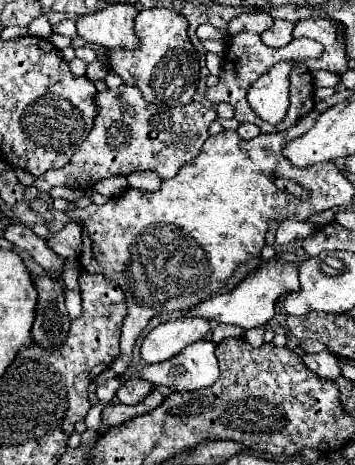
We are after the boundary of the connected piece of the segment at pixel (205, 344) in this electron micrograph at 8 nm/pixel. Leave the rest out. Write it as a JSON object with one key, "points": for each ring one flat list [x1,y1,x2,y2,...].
{"points":[[204,338,186,346,178,356,150,364,144,368,142,378,154,386,166,384,176,390,198,390,214,384,220,376,214,356,214,340]]}

